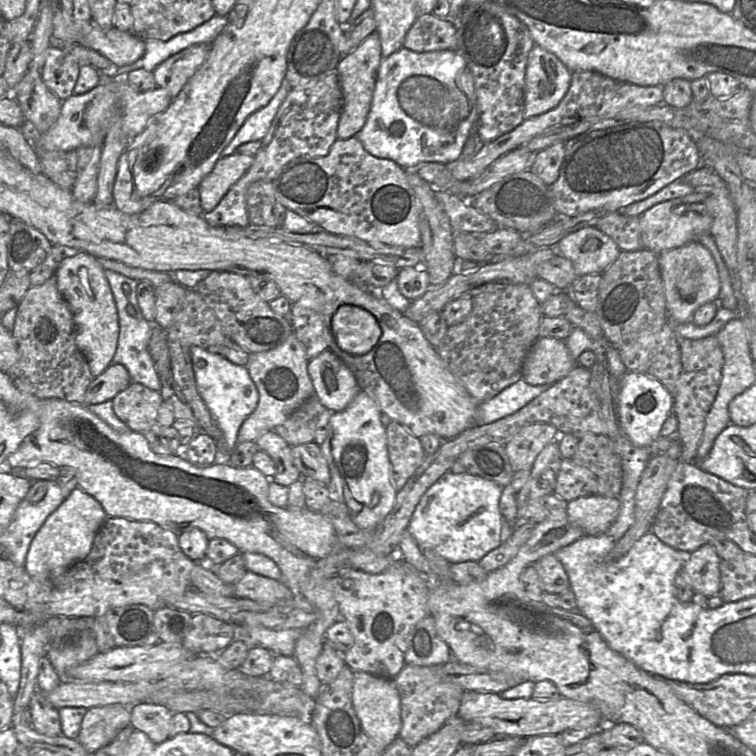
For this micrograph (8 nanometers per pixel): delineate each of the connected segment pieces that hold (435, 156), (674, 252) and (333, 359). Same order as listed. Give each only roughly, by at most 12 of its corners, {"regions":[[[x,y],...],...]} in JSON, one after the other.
{"regions":[[[457,50],[382,58],[354,137],[405,170],[458,160],[478,118]],[[698,240],[659,254],[667,311],[693,322],[720,279]],[[331,350],[309,360],[321,403],[344,410],[361,391]]]}

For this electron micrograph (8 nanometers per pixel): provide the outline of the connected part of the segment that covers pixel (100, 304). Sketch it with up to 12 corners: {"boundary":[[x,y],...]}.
{"boundary":[[65,257],[57,288],[75,344],[94,378],[120,334],[116,303],[97,257]]}

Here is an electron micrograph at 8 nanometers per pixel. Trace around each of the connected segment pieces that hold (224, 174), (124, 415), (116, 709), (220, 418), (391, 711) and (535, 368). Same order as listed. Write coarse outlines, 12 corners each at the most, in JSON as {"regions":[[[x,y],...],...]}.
{"regions":[[[254,156],[221,157],[198,186],[212,211],[247,173]],[[131,382],[112,400],[130,430],[158,424],[160,392]],[[94,706],[83,717],[78,740],[90,754],[131,725],[131,709]],[[192,346],[198,391],[231,457],[259,391],[247,366]],[[354,672],[352,702],[380,753],[400,734],[393,679]],[[538,338],[523,379],[554,384],[576,365],[563,340]]]}

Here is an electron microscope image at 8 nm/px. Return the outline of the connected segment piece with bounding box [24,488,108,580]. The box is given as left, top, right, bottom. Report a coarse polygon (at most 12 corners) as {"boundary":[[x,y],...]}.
{"boundary":[[76,488],[34,536],[27,573],[49,580],[91,551],[108,515]]}

